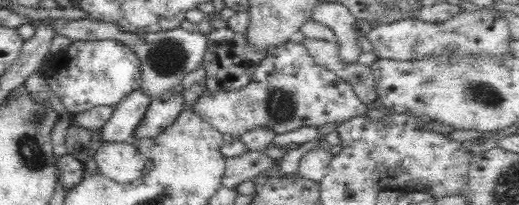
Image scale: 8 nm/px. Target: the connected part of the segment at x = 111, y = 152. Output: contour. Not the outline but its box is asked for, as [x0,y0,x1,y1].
[96,144,148,184]

